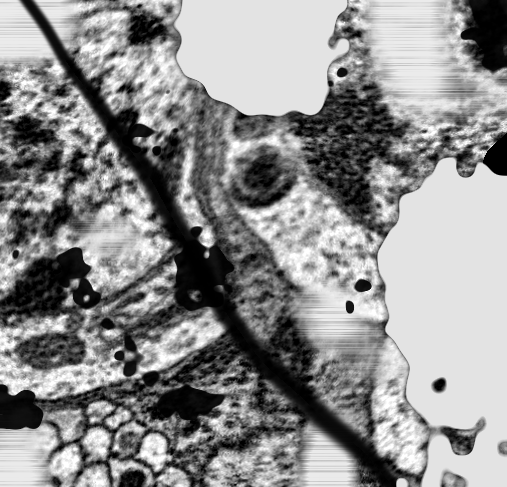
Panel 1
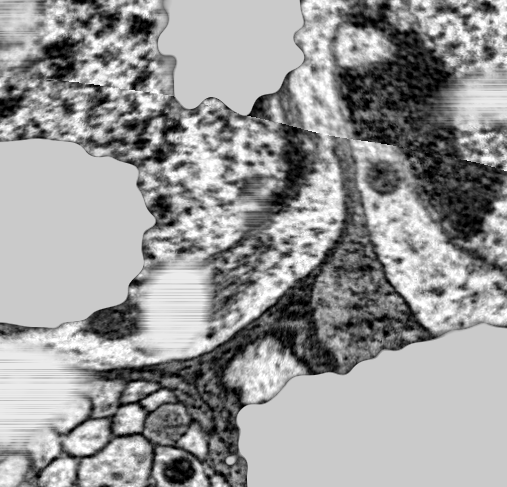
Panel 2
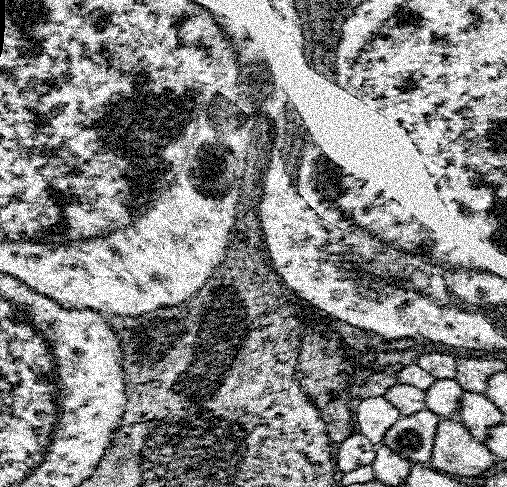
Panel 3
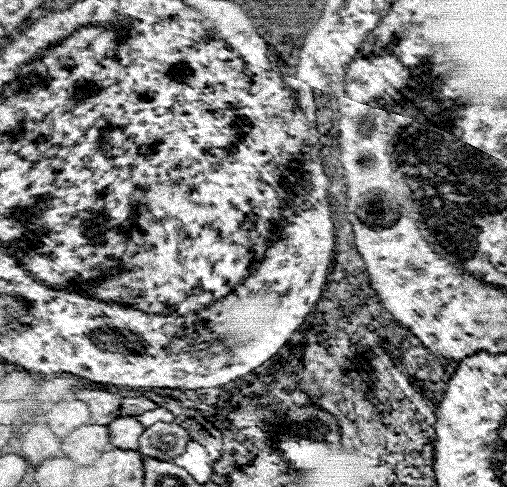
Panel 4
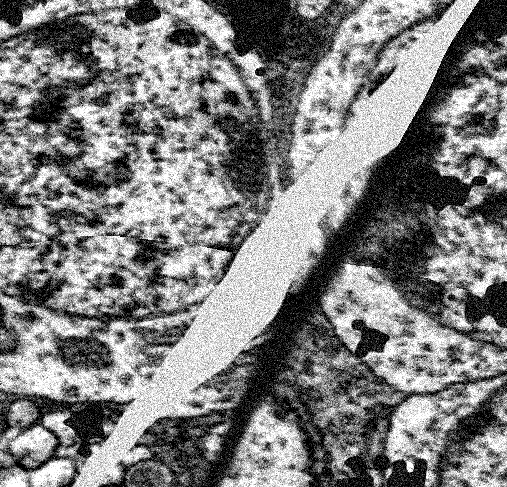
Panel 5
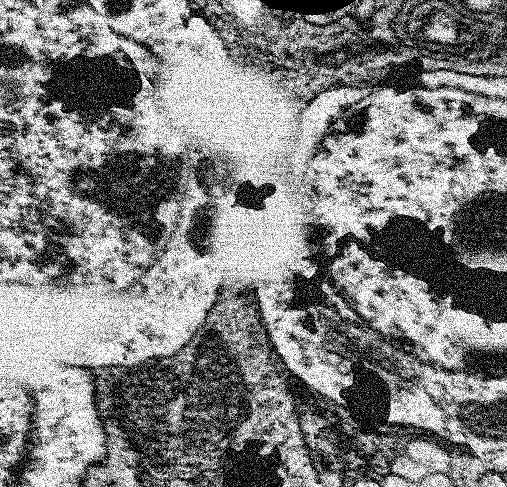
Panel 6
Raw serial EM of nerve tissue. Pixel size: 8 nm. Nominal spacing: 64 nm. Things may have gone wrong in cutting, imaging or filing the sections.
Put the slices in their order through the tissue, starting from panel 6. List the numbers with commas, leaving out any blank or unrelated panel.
6, 3, 1, 4, 2, 5

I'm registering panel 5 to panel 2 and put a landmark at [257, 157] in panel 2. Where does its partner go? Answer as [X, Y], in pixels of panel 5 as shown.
[207, 206]

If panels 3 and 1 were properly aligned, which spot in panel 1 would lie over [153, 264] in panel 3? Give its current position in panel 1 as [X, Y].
[352, 262]

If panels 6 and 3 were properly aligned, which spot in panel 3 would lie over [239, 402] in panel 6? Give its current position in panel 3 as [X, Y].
[249, 333]

